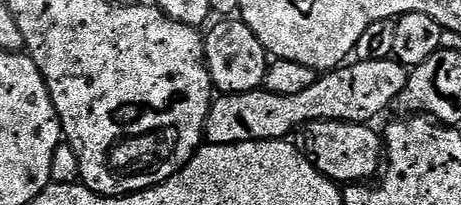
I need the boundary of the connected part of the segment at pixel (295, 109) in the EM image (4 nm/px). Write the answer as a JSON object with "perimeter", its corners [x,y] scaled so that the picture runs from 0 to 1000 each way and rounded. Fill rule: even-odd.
{"perimeter":[[[852,283],[805,293],[803,302],[768,298],[766,322],[742,312],[729,341],[698,356],[675,410],[675,429],[657,429],[657,449],[638,459],[599,459],[573,429],[516,459],[473,454],[453,507],[449,585],[445,590],[443,688],[458,712],[484,702],[518,702],[521,693],[597,693],[629,668],[627,649],[646,639],[668,595],[787,595],[807,600],[846,512],[859,502],[887,385],[887,341]]]}

